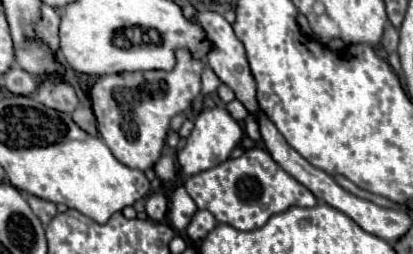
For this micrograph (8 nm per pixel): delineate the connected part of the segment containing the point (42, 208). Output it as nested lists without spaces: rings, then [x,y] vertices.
[[[25,195],[25,199],[29,201],[33,213],[37,213],[37,217],[41,219],[41,223],[43,223],[45,227],[47,227],[49,221],[57,215],[57,207],[55,207],[55,203],[45,201],[45,199],[39,199],[39,197],[35,197],[35,195]]]

